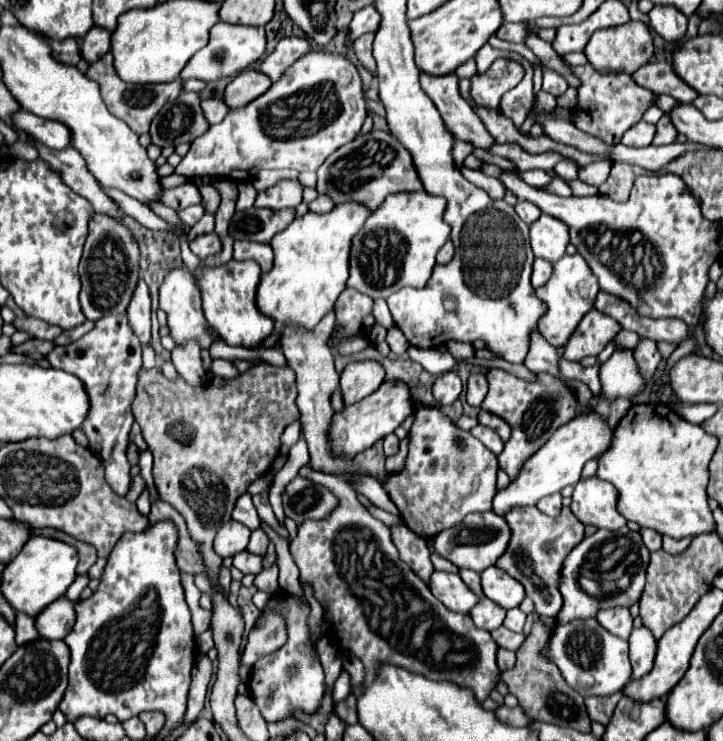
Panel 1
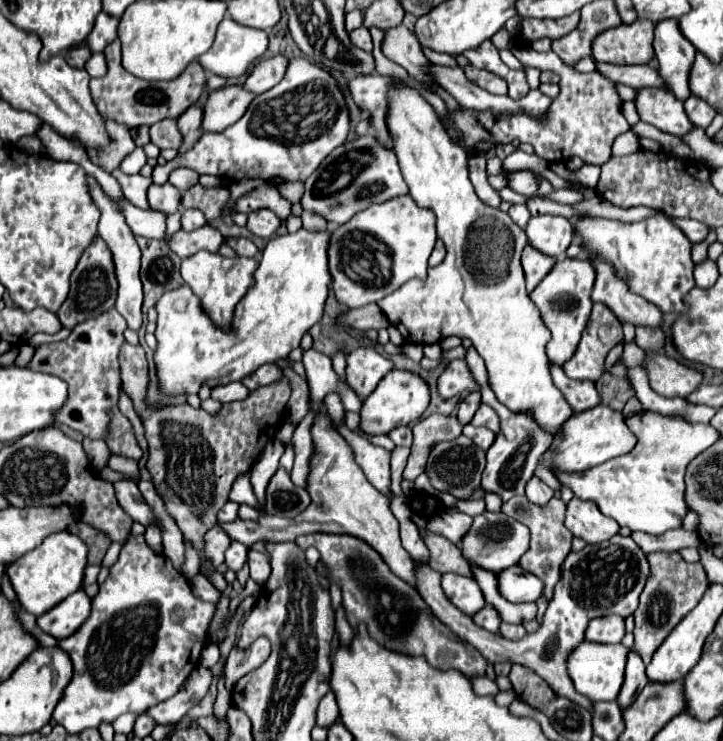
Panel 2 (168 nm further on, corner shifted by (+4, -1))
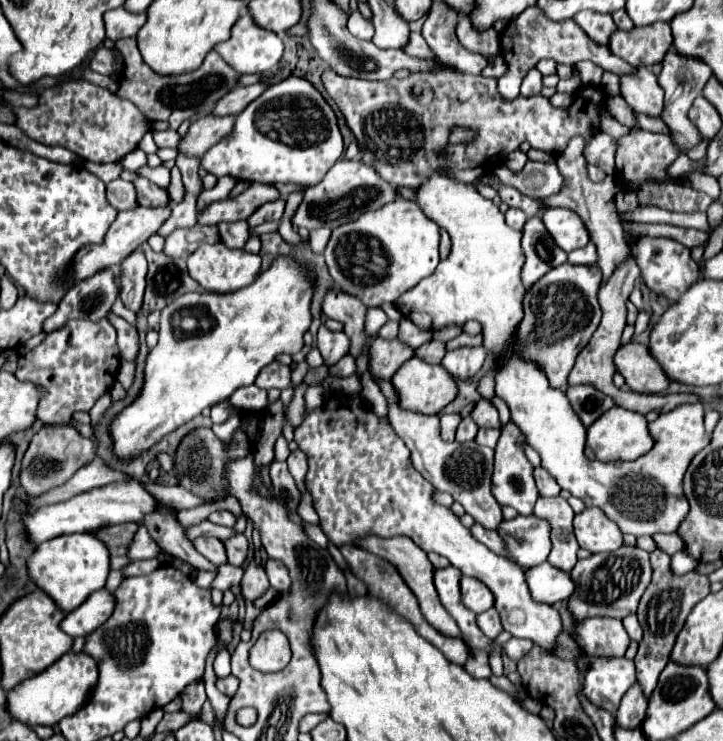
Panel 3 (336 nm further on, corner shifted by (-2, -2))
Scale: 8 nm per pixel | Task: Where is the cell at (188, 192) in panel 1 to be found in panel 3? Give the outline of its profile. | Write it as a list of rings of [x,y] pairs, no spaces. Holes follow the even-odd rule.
[[[135,178],[133,186],[137,190],[137,204],[139,206],[149,206],[149,208],[157,208],[161,204],[169,202],[167,190],[159,188],[157,184],[145,180],[145,178]]]

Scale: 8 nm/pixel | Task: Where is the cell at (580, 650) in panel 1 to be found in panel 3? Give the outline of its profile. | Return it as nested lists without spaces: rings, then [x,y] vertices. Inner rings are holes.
[[[591,660],[591,670],[585,674],[583,696],[593,706],[615,714],[623,694],[635,684],[635,680],[633,660]]]

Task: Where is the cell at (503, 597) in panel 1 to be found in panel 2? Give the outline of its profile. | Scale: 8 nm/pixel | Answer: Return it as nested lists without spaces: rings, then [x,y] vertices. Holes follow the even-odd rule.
[[[507,567],[497,573],[499,593],[511,603],[537,601],[543,593],[543,583],[535,575],[527,575],[521,567]]]

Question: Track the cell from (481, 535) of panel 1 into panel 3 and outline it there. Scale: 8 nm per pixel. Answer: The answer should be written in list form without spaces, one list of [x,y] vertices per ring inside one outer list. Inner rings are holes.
[[[517,516],[515,520],[505,520],[505,524],[501,524],[499,536],[507,542],[511,556],[521,566],[533,568],[537,564],[543,564],[551,552],[551,524],[537,516]]]

